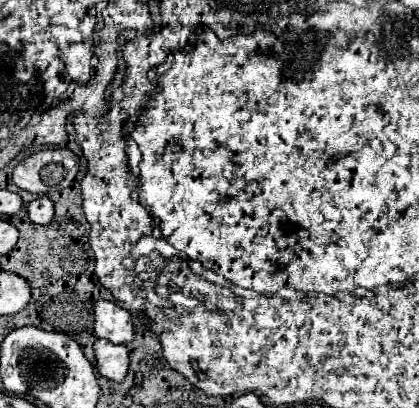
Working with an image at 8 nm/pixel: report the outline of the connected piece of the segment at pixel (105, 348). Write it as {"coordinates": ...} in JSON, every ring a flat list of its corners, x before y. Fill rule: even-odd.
{"coordinates":[[96,340,94,352,96,352,96,368,98,368,100,376,104,376,112,382,122,382,124,376,128,374,126,346,116,346,108,340]]}

